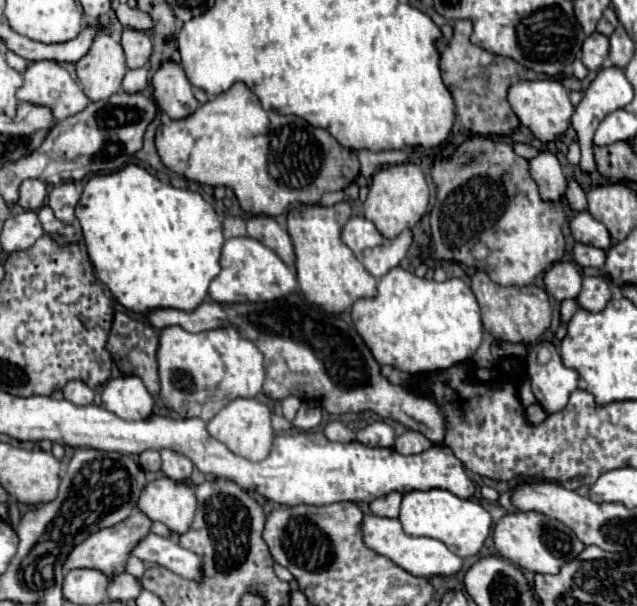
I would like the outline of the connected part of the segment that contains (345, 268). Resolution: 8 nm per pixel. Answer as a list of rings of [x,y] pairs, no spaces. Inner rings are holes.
[[[340,201],[332,207],[300,205],[288,213],[288,233],[296,251],[298,285],[310,303],[326,309],[328,313],[342,313],[356,299],[374,297],[378,285],[376,279],[348,249],[348,245],[340,239],[340,231],[350,215],[352,211],[346,201]]]

